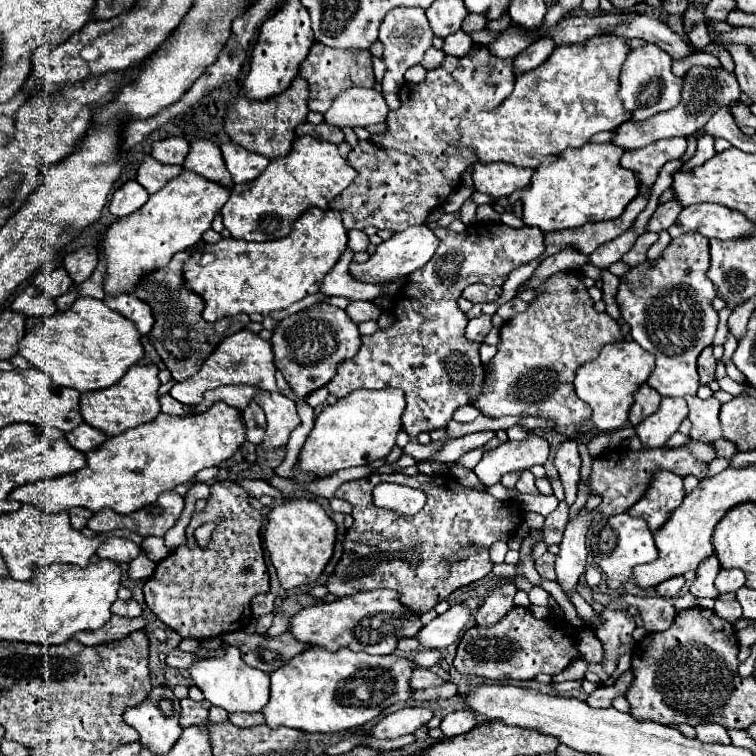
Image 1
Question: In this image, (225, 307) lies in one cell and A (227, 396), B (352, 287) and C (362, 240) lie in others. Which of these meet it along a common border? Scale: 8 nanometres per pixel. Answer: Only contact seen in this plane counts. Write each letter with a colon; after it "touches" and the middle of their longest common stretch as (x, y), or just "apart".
A: apart
B: touches (331, 268)
C: touches (347, 238)

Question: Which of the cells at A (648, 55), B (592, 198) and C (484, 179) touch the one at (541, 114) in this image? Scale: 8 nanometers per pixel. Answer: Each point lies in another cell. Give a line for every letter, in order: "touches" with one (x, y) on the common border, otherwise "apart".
A: touches (618, 87)
B: touches (560, 153)
C: touches (507, 163)

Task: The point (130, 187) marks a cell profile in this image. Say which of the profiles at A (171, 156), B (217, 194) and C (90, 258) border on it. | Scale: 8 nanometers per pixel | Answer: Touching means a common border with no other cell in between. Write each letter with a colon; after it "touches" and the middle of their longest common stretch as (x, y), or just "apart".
A: apart
B: touches (136, 209)
C: apart

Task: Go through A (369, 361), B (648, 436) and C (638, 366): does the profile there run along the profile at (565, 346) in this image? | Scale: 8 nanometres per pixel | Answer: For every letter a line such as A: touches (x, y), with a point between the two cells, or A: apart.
A: touches (481, 387)
B: apart
C: touches (579, 368)

